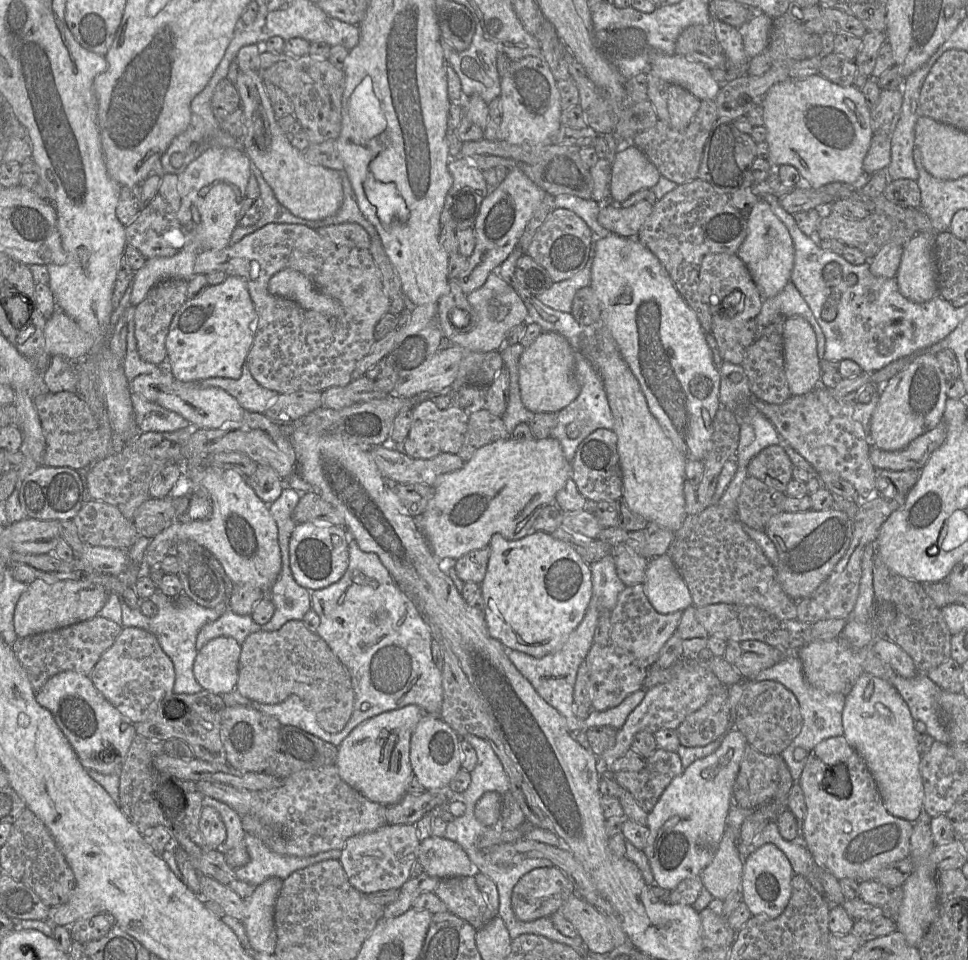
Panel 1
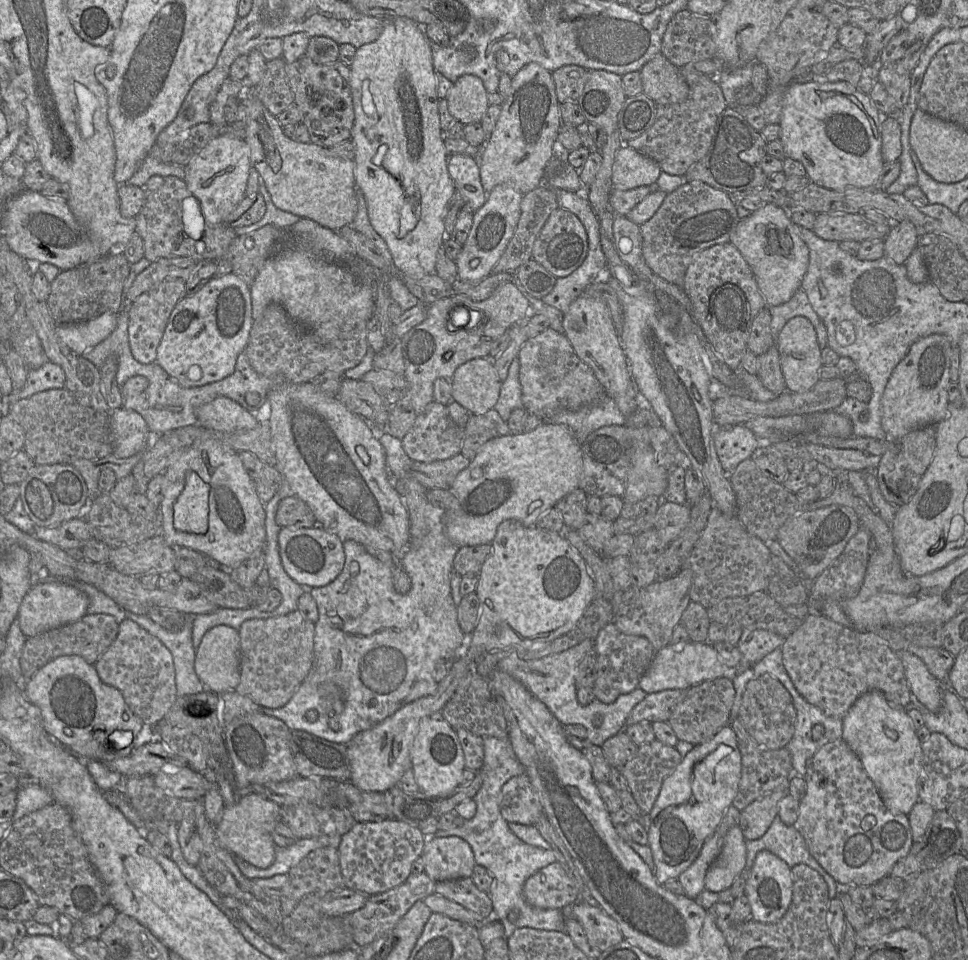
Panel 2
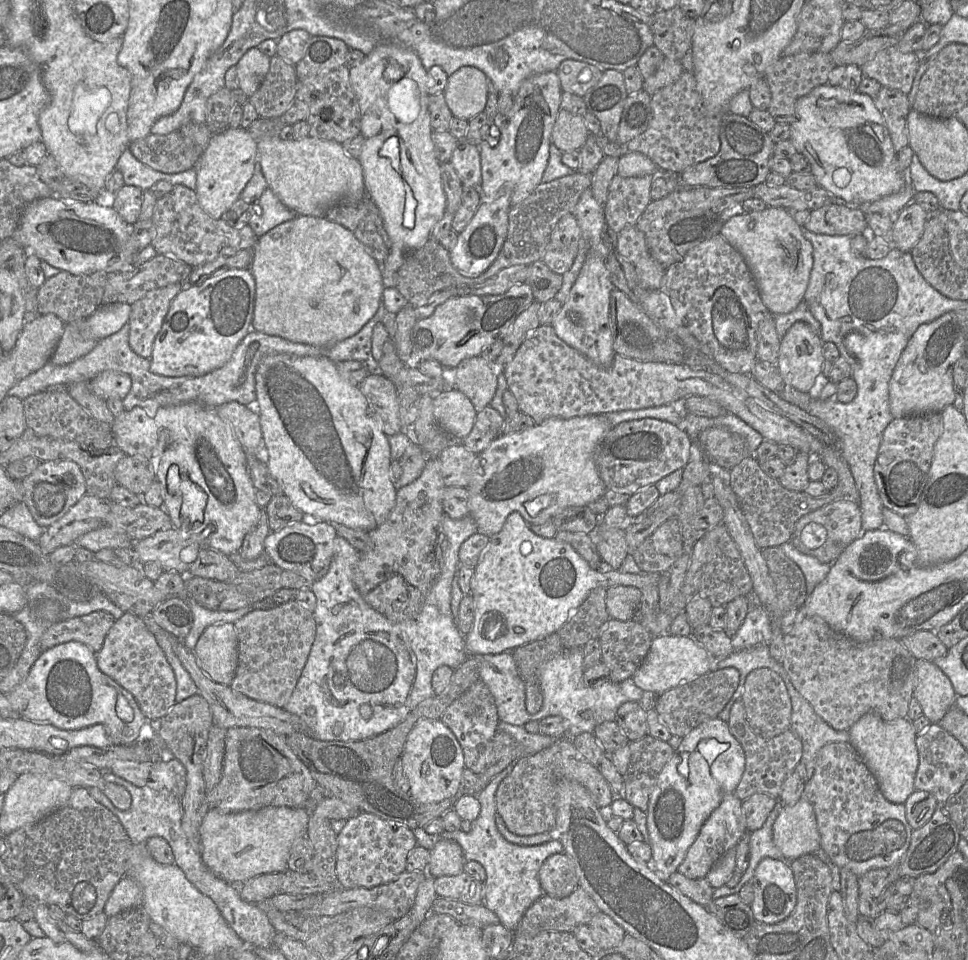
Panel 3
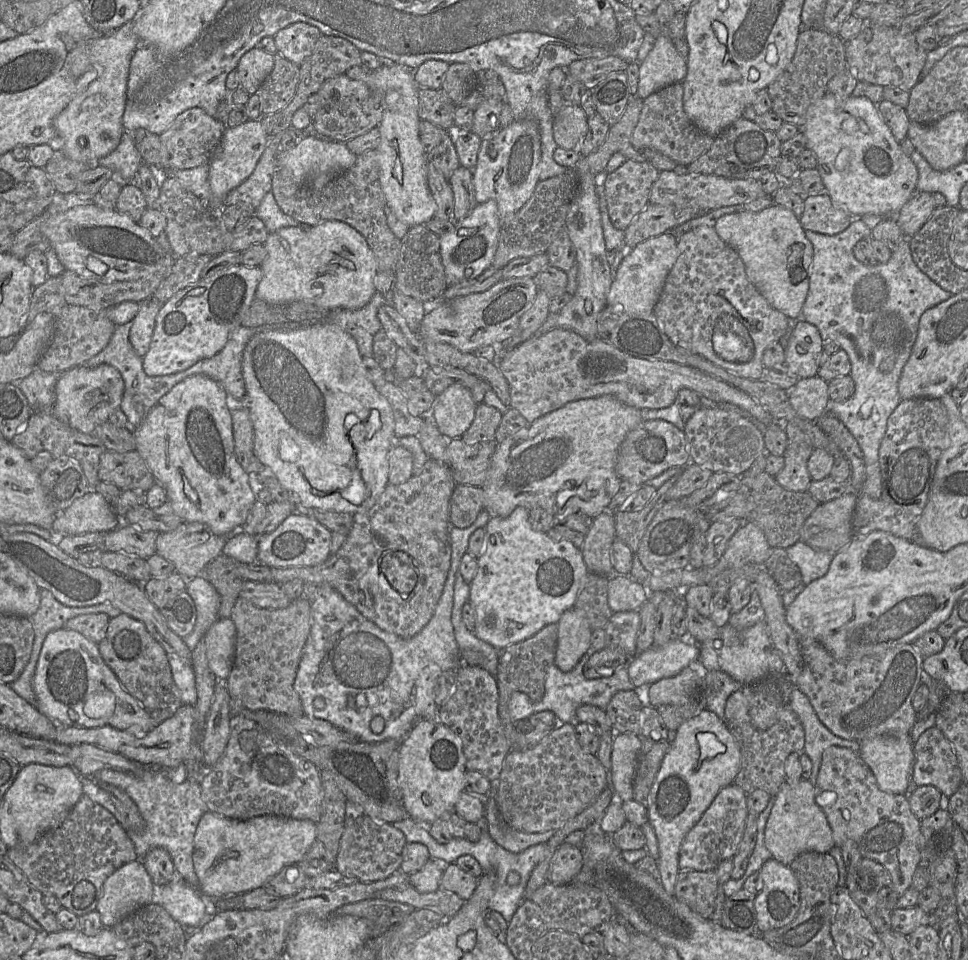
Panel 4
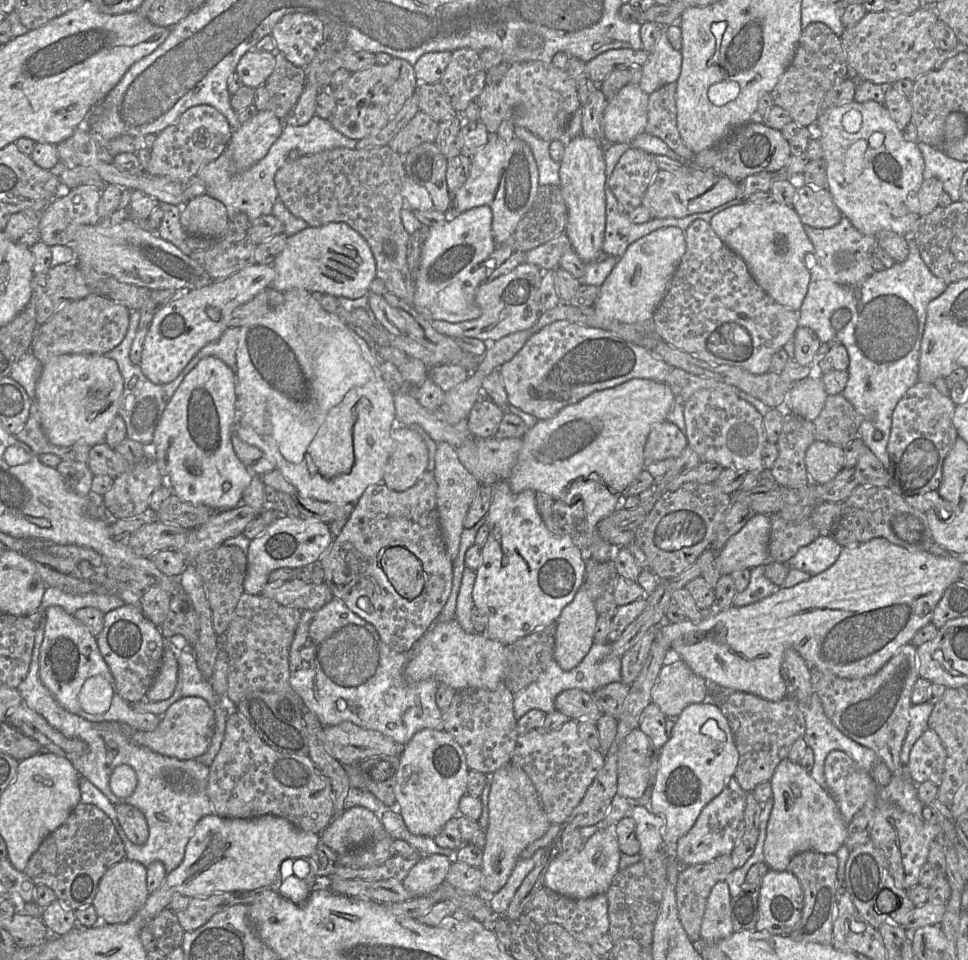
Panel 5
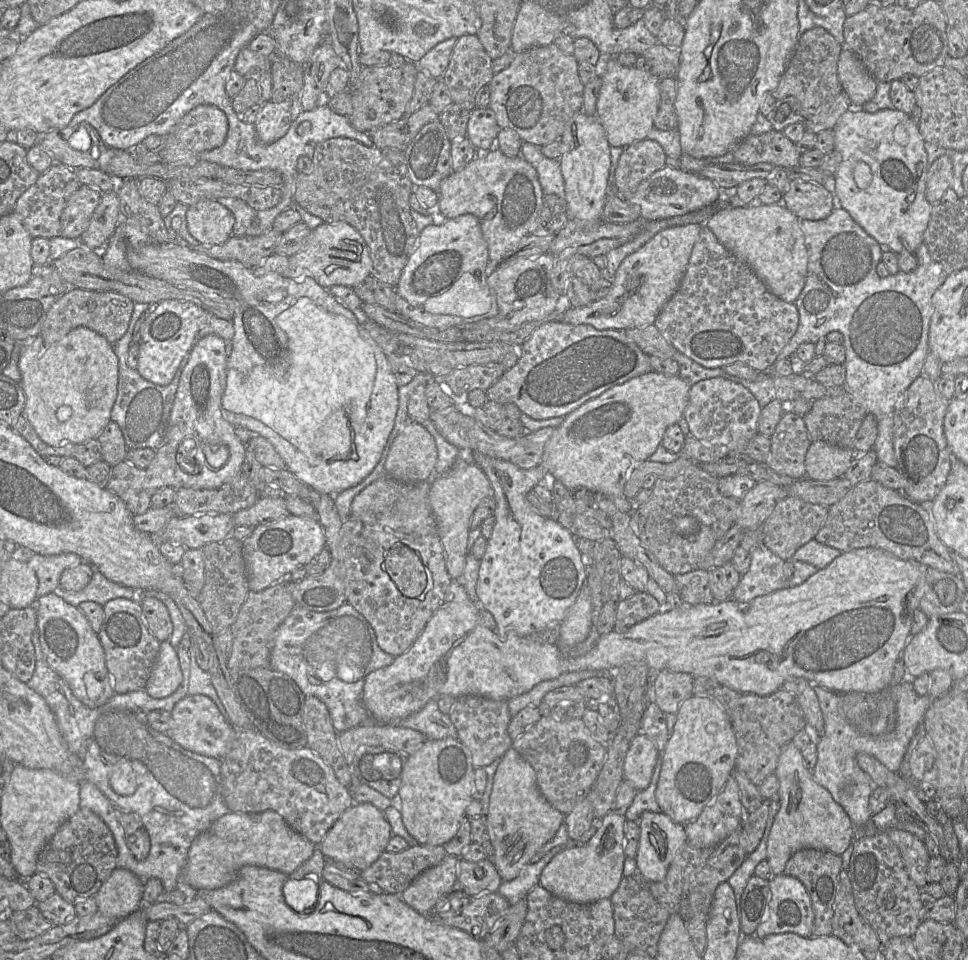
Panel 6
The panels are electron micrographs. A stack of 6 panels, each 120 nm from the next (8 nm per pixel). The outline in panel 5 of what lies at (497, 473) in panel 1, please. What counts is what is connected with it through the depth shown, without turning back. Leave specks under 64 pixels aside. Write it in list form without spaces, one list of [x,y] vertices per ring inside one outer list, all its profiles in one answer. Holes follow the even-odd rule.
[[[631,379],[613,388],[593,392],[578,403],[564,407],[550,419],[538,420],[522,437],[517,464],[507,480],[512,492],[531,489],[545,492],[568,505],[583,502],[586,528],[577,535],[575,544],[588,549],[593,537],[598,535],[597,524],[618,508],[624,489],[644,470],[644,446],[649,432],[654,424],[665,421],[676,400],[665,382]]]

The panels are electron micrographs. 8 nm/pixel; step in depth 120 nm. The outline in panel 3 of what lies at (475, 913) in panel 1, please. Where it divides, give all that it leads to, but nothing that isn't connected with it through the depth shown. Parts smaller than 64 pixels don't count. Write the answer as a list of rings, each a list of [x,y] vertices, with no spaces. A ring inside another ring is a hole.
[[[465,871],[455,876],[436,878],[434,886],[437,897],[471,905],[481,904],[484,900],[484,882],[476,880]]]

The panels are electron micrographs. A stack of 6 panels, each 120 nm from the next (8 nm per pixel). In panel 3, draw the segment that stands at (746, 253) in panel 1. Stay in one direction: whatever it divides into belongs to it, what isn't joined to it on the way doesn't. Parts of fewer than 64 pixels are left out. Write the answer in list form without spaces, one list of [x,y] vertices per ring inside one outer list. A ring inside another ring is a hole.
[[[767,206],[763,211],[733,216],[723,223],[719,235],[743,257],[772,315],[787,314],[802,302],[813,266],[813,248],[786,209]]]

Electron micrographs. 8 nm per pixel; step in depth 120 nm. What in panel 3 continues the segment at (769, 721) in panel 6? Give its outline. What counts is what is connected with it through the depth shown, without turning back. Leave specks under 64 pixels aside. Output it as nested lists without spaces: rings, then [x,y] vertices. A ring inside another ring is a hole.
[[[741,699],[731,707],[727,724],[731,735],[741,745],[745,755],[745,769],[734,794],[741,801],[755,793],[766,794],[778,800],[784,781],[794,772],[795,767],[801,760],[802,742],[799,737],[791,729],[771,739],[757,736],[747,722]]]

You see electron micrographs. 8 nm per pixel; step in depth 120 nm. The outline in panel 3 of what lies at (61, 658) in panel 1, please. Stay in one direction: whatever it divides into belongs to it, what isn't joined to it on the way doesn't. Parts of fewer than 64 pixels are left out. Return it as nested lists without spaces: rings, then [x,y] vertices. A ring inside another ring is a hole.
[[[95,611],[87,615],[59,620],[52,623],[42,635],[41,651],[76,641],[86,645],[97,654],[114,622],[113,616],[105,611]]]

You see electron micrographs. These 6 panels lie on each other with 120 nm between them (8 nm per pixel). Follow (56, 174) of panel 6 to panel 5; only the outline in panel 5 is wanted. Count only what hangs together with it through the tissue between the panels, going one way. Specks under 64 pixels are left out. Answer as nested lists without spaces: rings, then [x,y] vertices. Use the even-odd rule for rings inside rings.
[[[31,208],[13,214],[3,232],[15,243],[31,248],[40,241],[39,223],[43,211]]]

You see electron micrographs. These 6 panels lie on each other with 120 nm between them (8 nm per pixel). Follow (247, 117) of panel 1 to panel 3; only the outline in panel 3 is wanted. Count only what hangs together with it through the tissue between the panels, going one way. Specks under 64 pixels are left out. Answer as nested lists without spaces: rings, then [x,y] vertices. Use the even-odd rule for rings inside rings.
[[[272,135],[257,140],[257,161],[262,173],[281,203],[298,215],[325,217],[327,211],[340,203],[357,204],[365,197],[365,185],[360,161],[349,156],[342,145],[312,136],[302,139],[285,141],[278,135]]]

